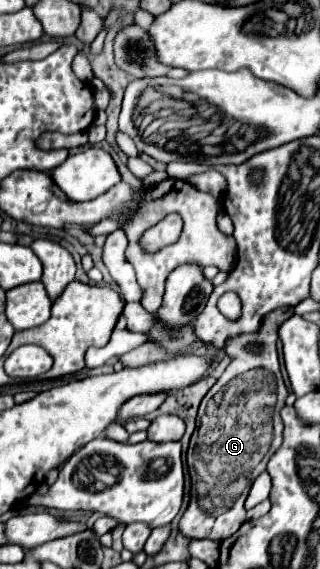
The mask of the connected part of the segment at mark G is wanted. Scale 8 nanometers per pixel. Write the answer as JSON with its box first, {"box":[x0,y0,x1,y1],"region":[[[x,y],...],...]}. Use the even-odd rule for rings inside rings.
{"box":[180,307,294,543],"region":[[[282,307],[282,311],[272,311],[272,315],[264,319],[258,333],[244,333],[226,342],[224,351],[232,356],[232,363],[216,383],[216,387],[222,389],[212,399],[202,403],[204,409],[198,419],[196,441],[192,445],[192,461],[198,461],[198,465],[192,467],[194,479],[198,479],[198,475],[204,477],[194,489],[190,507],[180,519],[180,531],[188,539],[212,539],[220,543],[228,535],[234,535],[246,521],[244,501],[248,497],[248,491],[254,479],[266,469],[270,455],[280,445],[282,419],[278,415],[278,409],[284,407],[288,389],[280,375],[276,339],[278,325],[292,313],[294,309],[290,307]],[[248,343],[260,343],[260,353],[246,351]]]}

